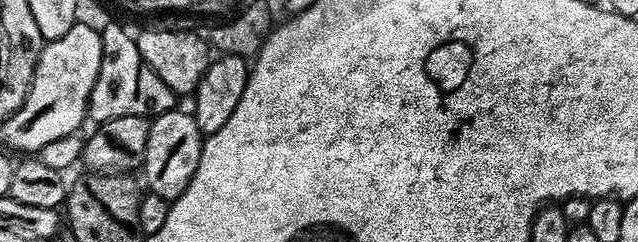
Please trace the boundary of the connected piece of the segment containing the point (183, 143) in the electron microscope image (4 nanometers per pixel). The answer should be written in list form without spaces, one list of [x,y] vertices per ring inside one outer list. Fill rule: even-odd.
[[[181,111],[164,112],[149,120],[147,150],[143,165],[144,187],[152,195],[170,202],[177,200],[179,194],[187,190],[191,178],[195,178],[195,170],[199,170],[199,154],[203,143],[203,133],[199,130],[192,111]]]

